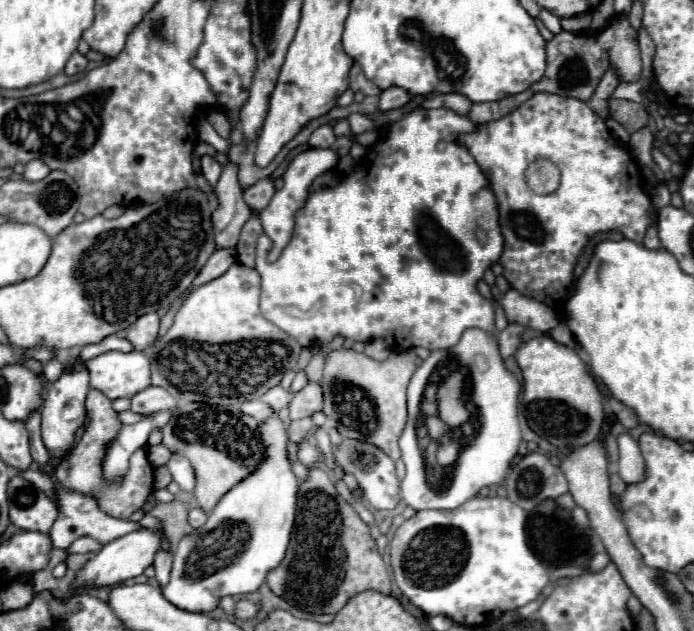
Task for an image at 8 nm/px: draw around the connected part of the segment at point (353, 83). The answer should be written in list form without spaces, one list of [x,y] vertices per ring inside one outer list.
[[[354,64],[352,70],[350,70],[350,88],[352,88],[354,92],[364,92],[366,96],[370,96],[370,94],[380,94],[380,92],[382,92],[380,88],[376,88],[376,84],[372,84],[372,82],[364,76],[360,64]]]

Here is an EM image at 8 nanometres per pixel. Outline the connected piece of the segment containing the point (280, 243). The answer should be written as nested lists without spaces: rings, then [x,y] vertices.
[[[310,148],[306,152],[296,154],[294,160],[288,164],[288,168],[286,168],[286,172],[282,176],[282,180],[284,180],[282,190],[278,190],[274,194],[274,198],[270,200],[270,204],[260,212],[262,228],[270,236],[270,240],[274,242],[274,248],[268,254],[270,262],[276,262],[280,252],[288,244],[288,240],[292,236],[292,230],[294,230],[294,214],[304,206],[304,200],[308,198],[308,188],[314,182],[314,178],[328,172],[328,170],[332,170],[332,168],[336,168],[336,164],[338,164],[338,154],[332,148],[324,148],[324,150],[322,148]]]

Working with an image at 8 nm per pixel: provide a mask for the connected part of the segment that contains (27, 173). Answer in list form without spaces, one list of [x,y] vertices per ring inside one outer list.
[[[30,160],[24,166],[24,180],[40,182],[40,180],[44,180],[44,176],[48,176],[48,172],[50,172],[50,168],[42,160]]]

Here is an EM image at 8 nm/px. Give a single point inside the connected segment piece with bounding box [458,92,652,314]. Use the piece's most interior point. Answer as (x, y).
(599, 190)

